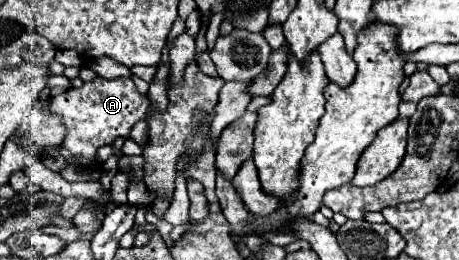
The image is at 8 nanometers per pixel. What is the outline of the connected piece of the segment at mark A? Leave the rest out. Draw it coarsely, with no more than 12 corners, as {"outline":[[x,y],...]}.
{"outline":[[129,77],[51,97],[79,165],[129,137],[149,97]]}

